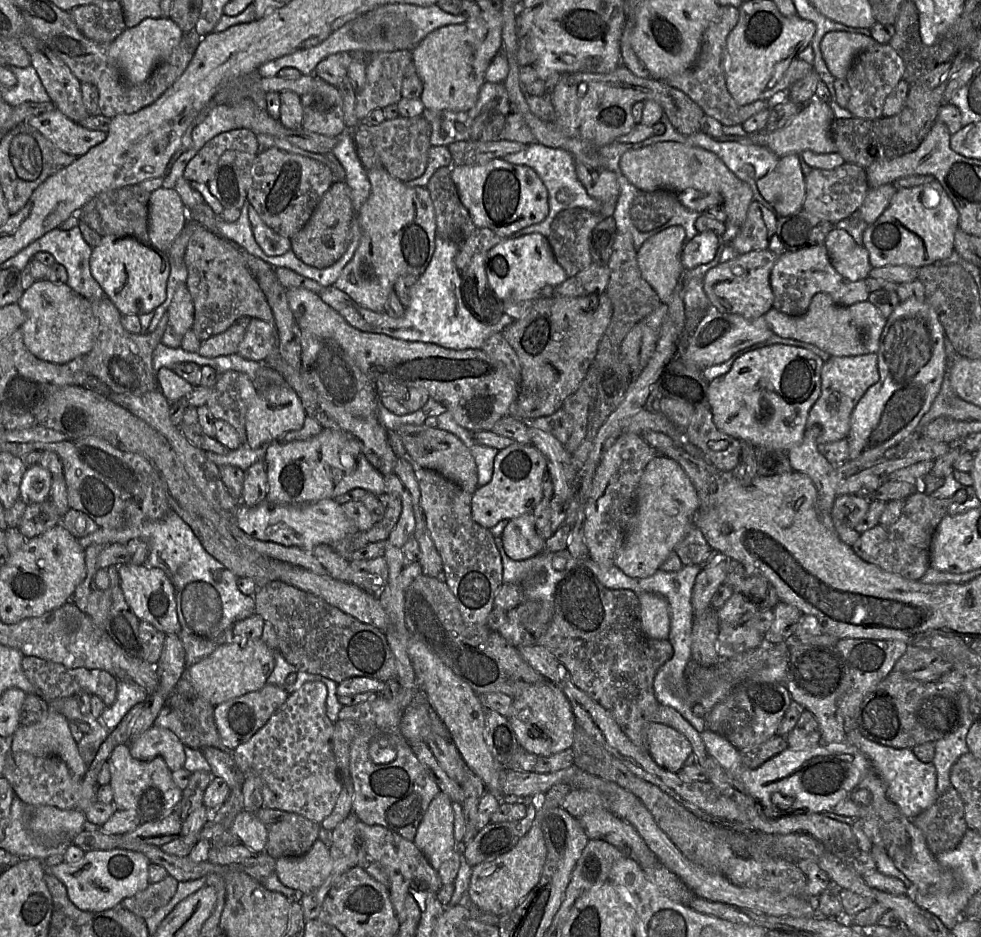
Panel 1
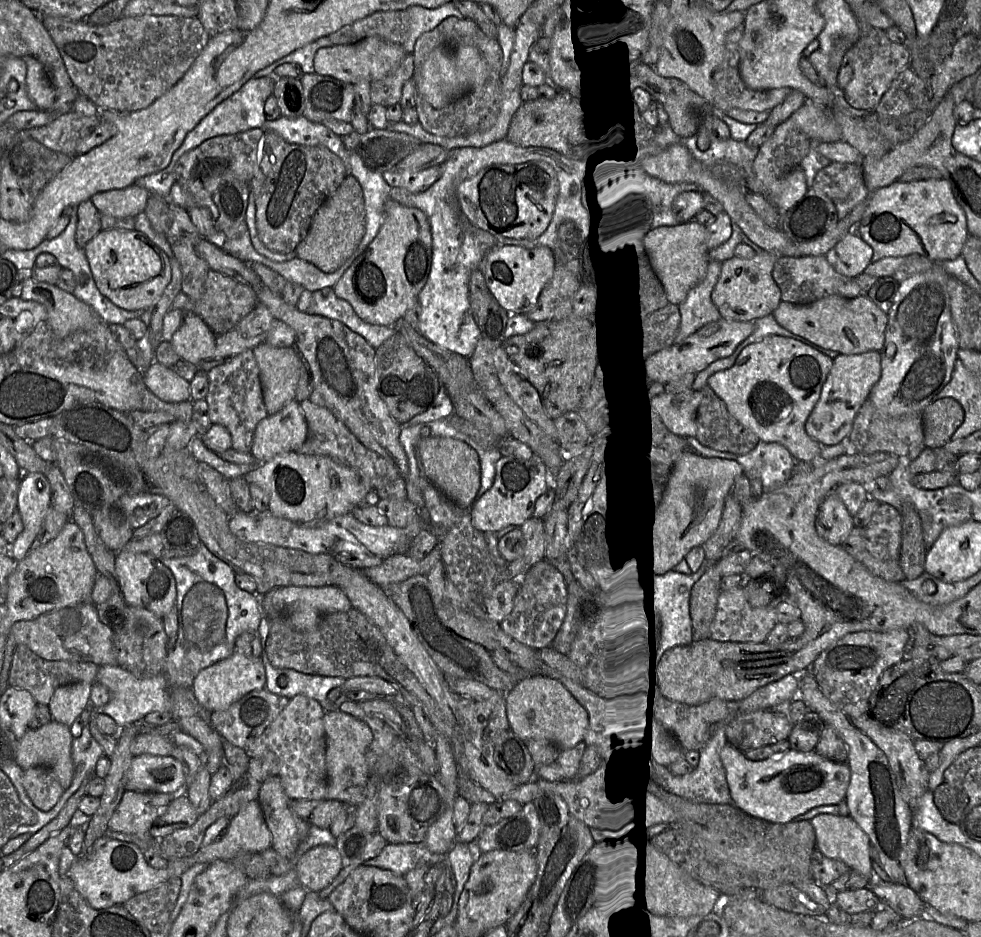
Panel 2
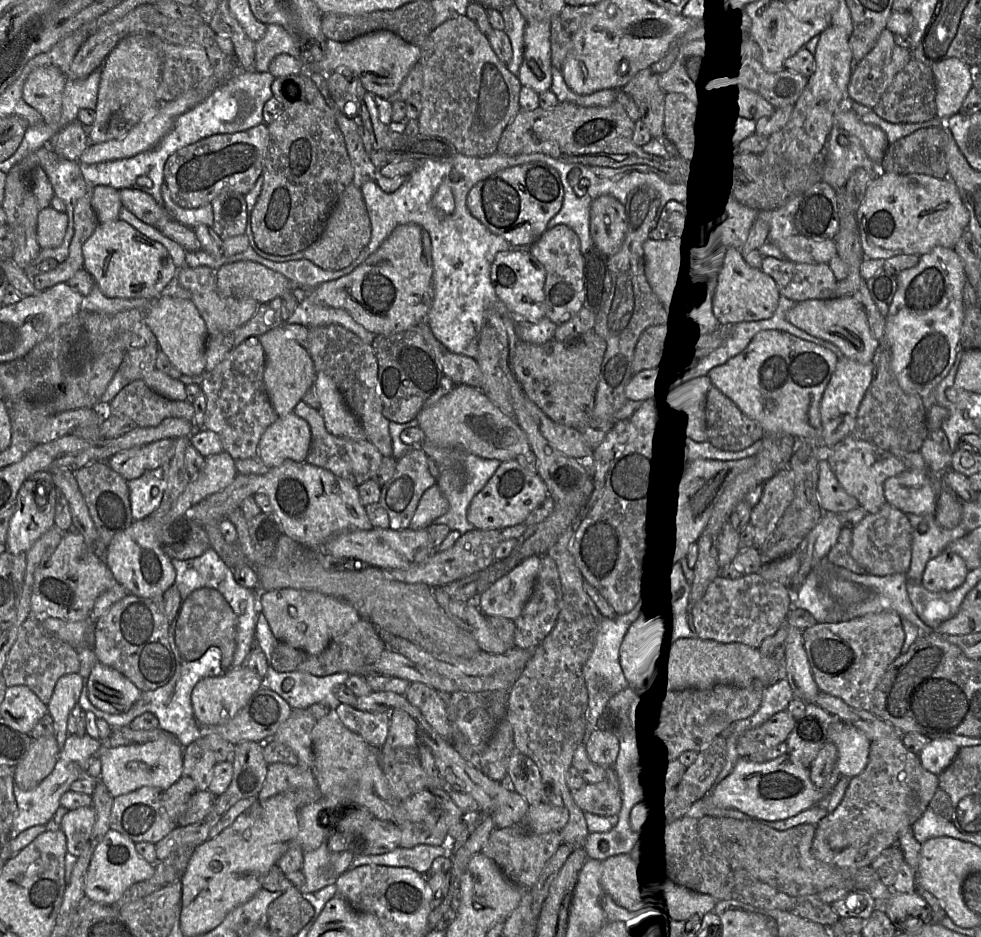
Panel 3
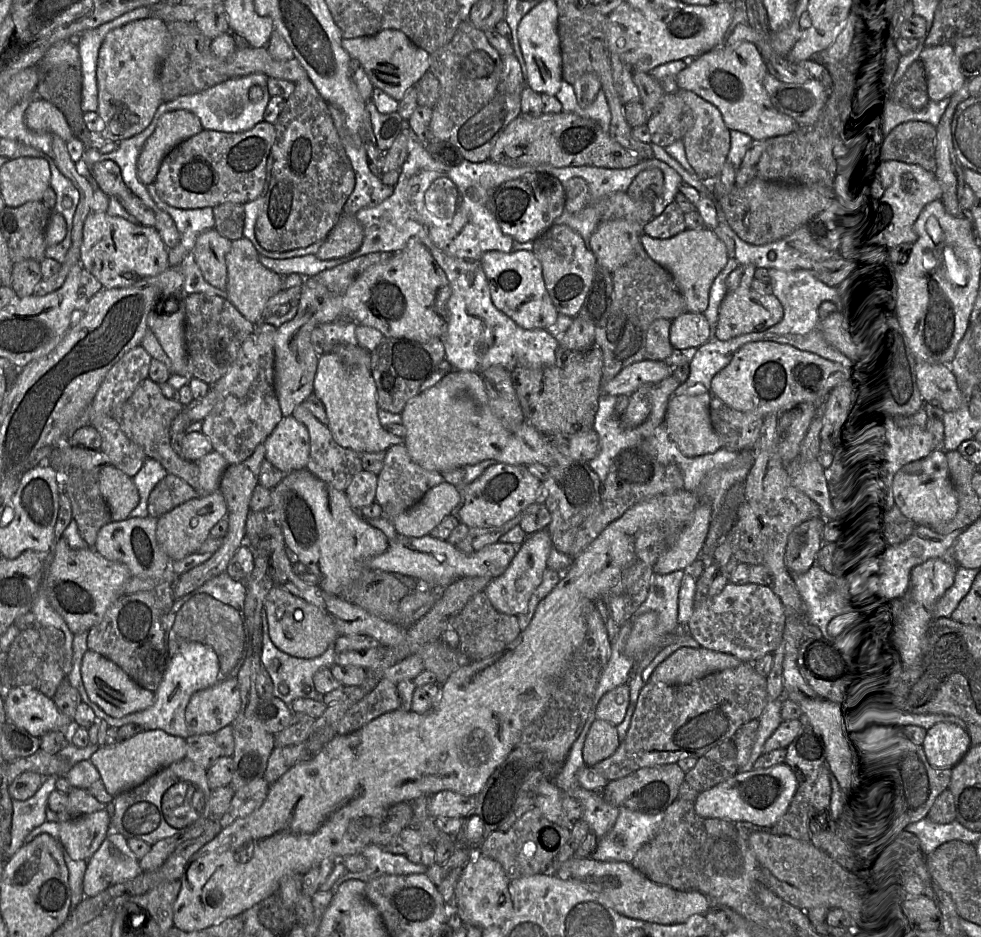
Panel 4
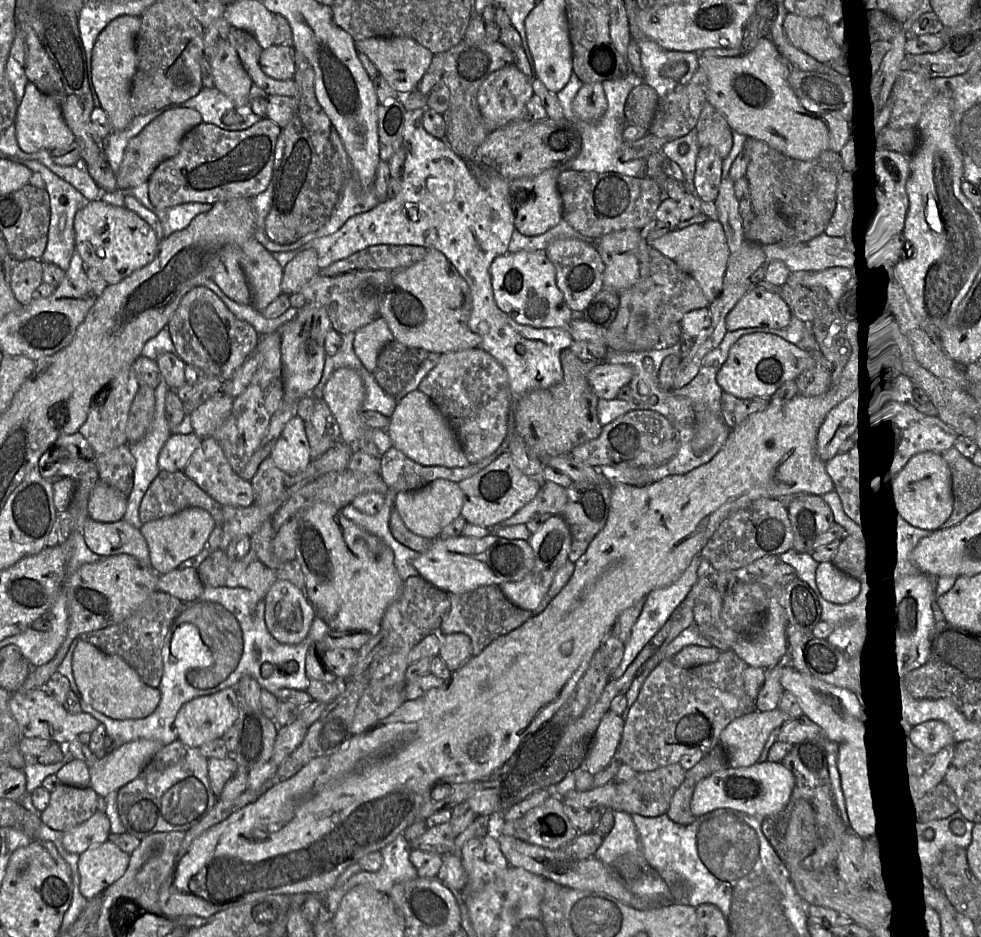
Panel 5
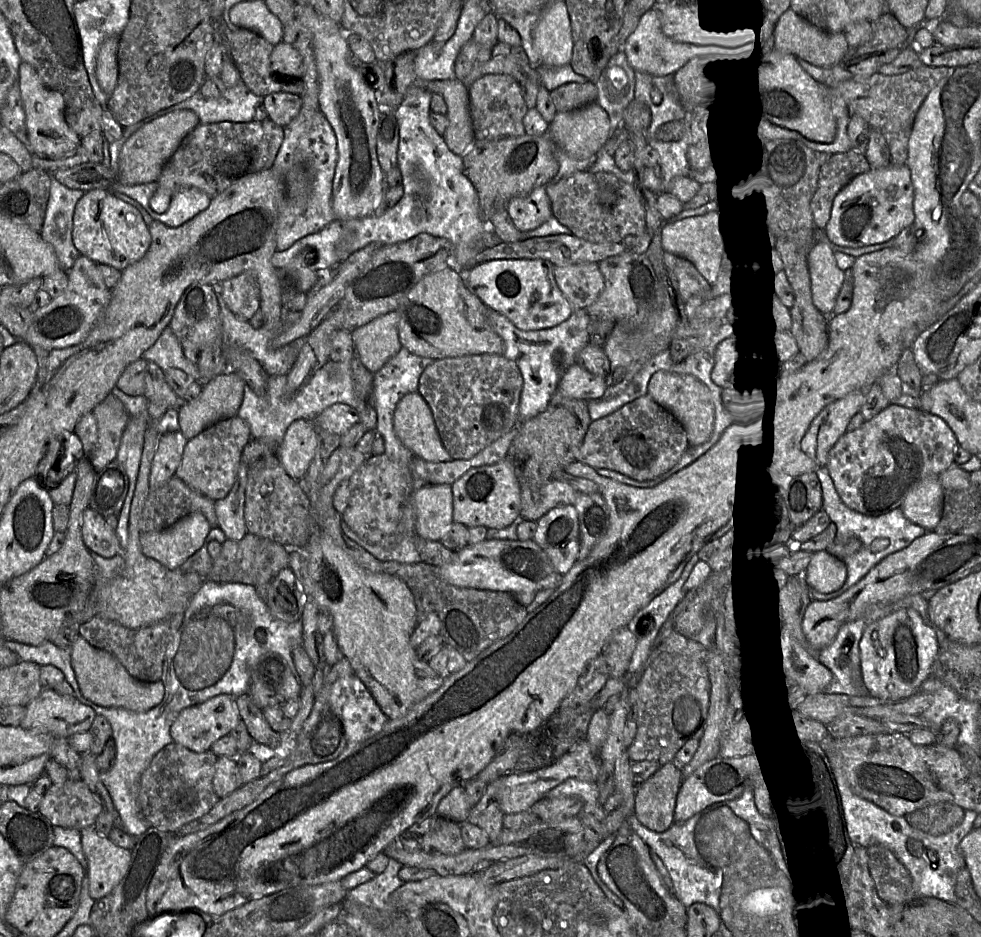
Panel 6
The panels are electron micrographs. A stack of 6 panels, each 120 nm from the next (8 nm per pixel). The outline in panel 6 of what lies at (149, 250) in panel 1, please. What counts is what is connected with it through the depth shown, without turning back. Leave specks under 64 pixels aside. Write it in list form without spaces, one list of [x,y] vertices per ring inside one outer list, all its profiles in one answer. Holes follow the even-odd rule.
[[[107,189],[86,191],[75,206],[73,215],[72,239],[81,255],[97,264],[110,265],[123,271],[129,264],[140,260],[151,244],[151,234],[140,212],[132,205],[122,201]]]

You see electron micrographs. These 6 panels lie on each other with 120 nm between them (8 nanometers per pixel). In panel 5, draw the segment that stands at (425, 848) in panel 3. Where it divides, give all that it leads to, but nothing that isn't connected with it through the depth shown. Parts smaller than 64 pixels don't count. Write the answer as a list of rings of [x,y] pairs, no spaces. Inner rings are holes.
[[[399,834],[379,852],[382,865],[375,872],[360,871],[351,876],[341,887],[329,890],[325,896],[325,905],[330,914],[330,921],[336,913],[343,896],[360,884],[369,885],[374,890],[387,894],[394,884],[417,877],[417,870],[409,861],[410,844]]]

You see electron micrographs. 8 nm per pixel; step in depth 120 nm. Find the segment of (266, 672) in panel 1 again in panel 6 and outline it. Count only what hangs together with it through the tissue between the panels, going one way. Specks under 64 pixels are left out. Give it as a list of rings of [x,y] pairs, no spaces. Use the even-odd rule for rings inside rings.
[[[221,694],[182,710],[171,726],[170,733],[174,743],[193,752],[203,753],[209,751],[213,743],[230,734],[239,720],[236,698]]]

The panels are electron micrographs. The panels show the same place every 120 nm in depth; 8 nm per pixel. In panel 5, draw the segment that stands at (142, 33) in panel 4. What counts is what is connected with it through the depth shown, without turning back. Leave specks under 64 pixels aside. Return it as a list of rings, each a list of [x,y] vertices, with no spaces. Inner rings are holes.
[[[125,16],[111,22],[98,36],[92,52],[92,78],[100,101],[113,131],[126,129],[134,115],[130,107],[130,91],[136,72],[136,36],[141,20],[137,16]]]

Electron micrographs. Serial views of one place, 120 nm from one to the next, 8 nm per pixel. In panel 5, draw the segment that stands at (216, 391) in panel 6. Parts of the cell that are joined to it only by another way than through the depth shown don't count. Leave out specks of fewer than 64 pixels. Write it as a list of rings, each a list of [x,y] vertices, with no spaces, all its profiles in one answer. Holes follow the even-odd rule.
[[[223,392],[216,393],[189,415],[193,433],[204,439],[211,436],[229,416],[234,398]]]

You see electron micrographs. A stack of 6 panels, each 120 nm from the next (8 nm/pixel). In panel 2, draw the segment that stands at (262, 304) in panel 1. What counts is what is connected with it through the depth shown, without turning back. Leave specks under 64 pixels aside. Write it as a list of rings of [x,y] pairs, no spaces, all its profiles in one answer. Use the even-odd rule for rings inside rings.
[[[172,203],[170,207],[172,223],[166,239],[180,264],[182,273],[181,291],[175,297],[174,308],[182,309],[183,312],[194,312],[216,337],[223,335],[256,308],[259,304],[257,296],[248,285],[210,269],[207,262],[195,250],[197,241],[203,237],[192,223],[188,211]]]

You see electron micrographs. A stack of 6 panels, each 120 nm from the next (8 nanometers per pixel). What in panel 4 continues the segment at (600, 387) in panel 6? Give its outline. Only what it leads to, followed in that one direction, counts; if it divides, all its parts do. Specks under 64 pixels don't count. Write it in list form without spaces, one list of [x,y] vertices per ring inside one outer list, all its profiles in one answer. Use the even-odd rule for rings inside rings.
[[[643,359],[622,369],[613,379],[602,384],[602,393],[607,395],[631,395],[640,387],[656,384],[673,374],[674,367],[665,361]]]

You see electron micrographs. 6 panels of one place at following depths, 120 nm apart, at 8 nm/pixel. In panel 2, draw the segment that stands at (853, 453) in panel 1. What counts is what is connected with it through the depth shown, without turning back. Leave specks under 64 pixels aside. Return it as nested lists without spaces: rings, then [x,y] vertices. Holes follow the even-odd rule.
[[[935,263],[928,271],[915,274],[899,283],[892,306],[887,312],[884,344],[880,351],[881,375],[871,388],[868,399],[882,414],[900,417],[911,413],[922,414],[924,409],[950,381],[957,352],[960,349],[952,322],[947,291],[949,275]]]

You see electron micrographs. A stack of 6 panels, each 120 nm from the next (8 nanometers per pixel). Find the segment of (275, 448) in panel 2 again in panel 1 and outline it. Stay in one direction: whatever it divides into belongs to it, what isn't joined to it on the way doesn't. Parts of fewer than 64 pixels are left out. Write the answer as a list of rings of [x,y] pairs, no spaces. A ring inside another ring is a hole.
[[[288,384],[268,387],[262,390],[262,392],[257,392],[256,390],[256,395],[252,399],[246,414],[246,444],[250,448],[256,449],[263,445],[269,445],[270,443],[283,443],[277,441],[282,438],[286,433],[301,429],[306,416],[307,414],[300,397],[295,392],[295,390],[291,388]]]

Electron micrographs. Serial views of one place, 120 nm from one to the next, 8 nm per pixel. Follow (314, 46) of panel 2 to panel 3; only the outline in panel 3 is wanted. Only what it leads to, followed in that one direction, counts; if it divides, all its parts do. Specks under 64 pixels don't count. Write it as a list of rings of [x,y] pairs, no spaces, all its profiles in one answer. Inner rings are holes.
[[[269,24],[261,40],[256,42],[255,71],[266,72],[270,62],[279,54],[288,54],[297,59],[303,71],[300,51],[294,38],[281,26]]]

